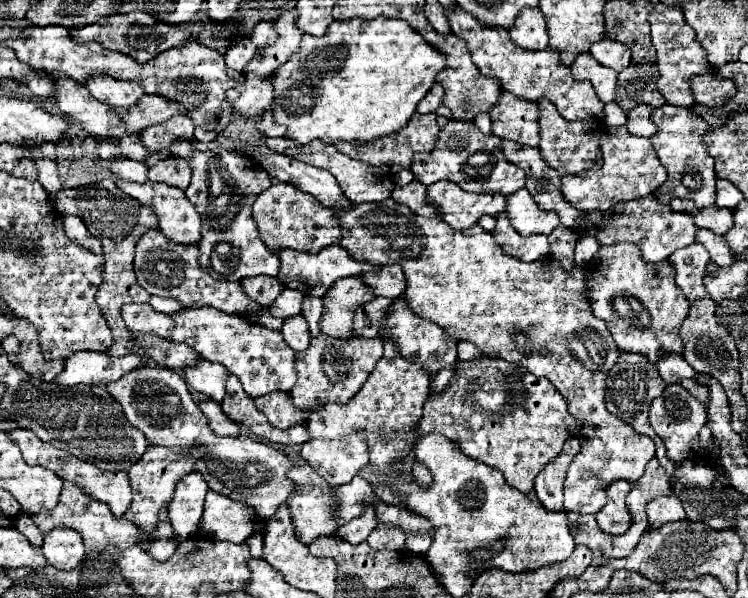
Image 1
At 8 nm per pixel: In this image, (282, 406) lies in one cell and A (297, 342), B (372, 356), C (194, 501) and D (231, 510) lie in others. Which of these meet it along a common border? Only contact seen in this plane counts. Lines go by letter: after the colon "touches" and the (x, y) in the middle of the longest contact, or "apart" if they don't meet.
A: apart
B: touches (297, 407)
C: apart
D: apart

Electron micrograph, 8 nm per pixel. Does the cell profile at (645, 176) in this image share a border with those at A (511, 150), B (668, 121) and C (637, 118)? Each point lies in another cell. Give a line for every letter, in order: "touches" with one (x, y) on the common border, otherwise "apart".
A: touches (566, 200)
B: touches (660, 163)
C: touches (634, 135)

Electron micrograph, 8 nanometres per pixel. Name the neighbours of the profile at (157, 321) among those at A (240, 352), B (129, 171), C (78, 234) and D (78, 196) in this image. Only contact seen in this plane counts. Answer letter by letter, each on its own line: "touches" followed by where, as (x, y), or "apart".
A: touches (174, 325)
B: apart
C: apart
D: touches (122, 316)

